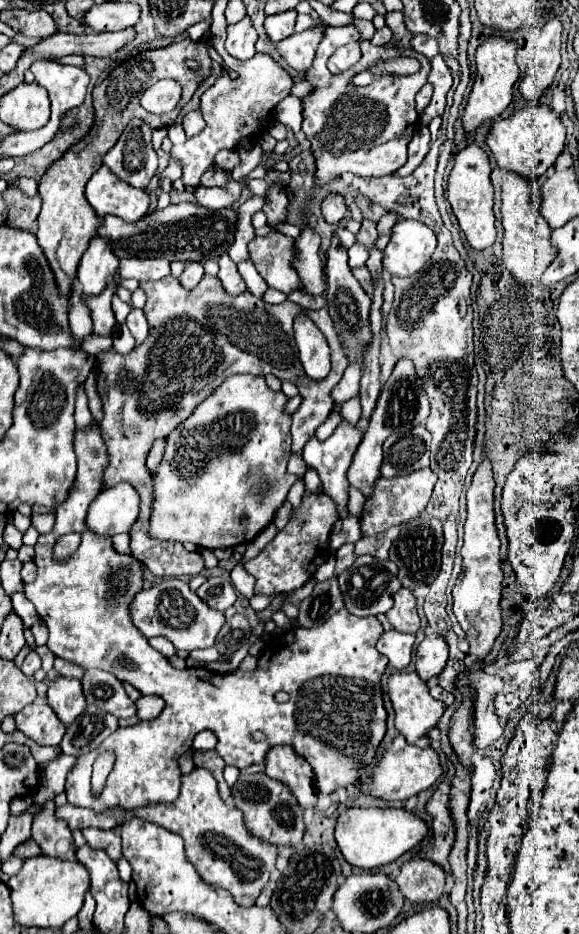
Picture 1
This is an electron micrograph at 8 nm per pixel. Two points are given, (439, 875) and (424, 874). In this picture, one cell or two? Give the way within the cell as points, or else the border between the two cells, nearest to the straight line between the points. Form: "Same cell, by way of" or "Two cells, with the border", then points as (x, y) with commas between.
Same cell, by way of (432, 874)

